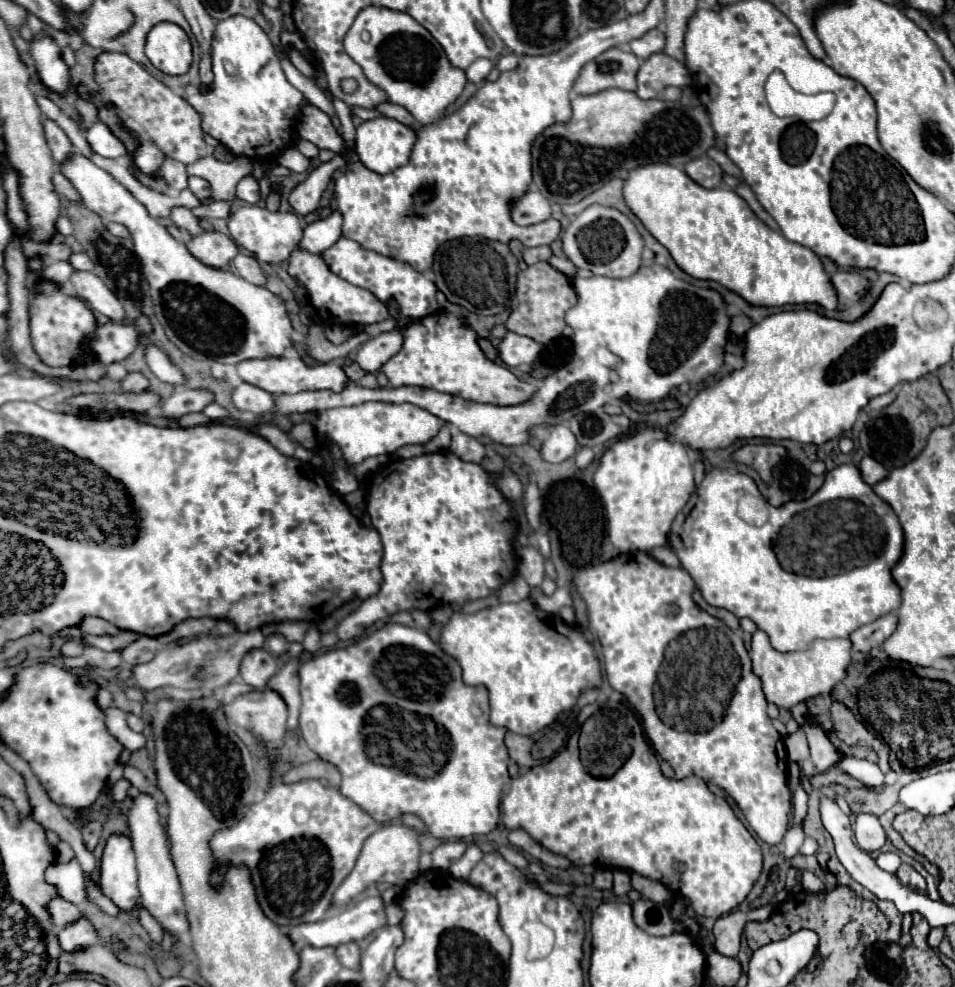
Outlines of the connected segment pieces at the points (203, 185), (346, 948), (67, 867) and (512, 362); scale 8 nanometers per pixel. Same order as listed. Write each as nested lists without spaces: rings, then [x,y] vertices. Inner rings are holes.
[[[190,176],[188,178],[188,188],[202,200],[202,198],[208,198],[210,196],[210,184],[198,176]]]
[[[346,942],[336,946],[336,956],[340,960],[342,966],[350,968],[350,970],[358,970],[358,962],[360,962],[360,948],[356,942]]]
[[[70,860],[68,864],[52,864],[46,870],[46,880],[58,888],[58,894],[64,900],[72,904],[82,904],[86,900],[84,874],[76,860]]]
[[[508,332],[498,346],[498,356],[510,368],[520,366],[520,364],[532,364],[538,354],[540,354],[538,342],[514,332]]]

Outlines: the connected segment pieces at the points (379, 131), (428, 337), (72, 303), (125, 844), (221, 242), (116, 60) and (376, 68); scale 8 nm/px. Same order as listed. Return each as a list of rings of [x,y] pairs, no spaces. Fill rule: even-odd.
[[[380,116],[380,118],[374,118],[374,120],[362,122],[358,126],[358,132],[356,132],[356,156],[368,170],[372,170],[376,174],[388,174],[388,172],[408,164],[408,156],[410,156],[410,152],[414,148],[414,142],[416,142],[416,134],[414,134],[412,128],[400,124],[398,120]]]
[[[438,292],[438,302],[444,312],[426,316],[424,320],[412,322],[404,330],[404,344],[396,356],[392,356],[380,370],[388,376],[394,388],[398,386],[422,386],[438,390],[444,394],[460,396],[480,404],[512,406],[532,400],[536,386],[524,380],[518,380],[506,366],[490,362],[478,342],[476,332],[466,324],[460,308],[446,302],[444,294]]]
[[[36,282],[32,286],[32,304],[34,306],[30,312],[30,336],[34,350],[42,358],[42,362],[50,366],[66,366],[90,358],[80,354],[80,346],[92,336],[96,322],[92,312],[84,306],[80,298],[62,294],[62,290],[50,282]]]
[[[110,836],[106,842],[100,864],[100,890],[124,912],[140,904],[134,852],[126,836]]]
[[[204,232],[196,238],[192,238],[188,242],[188,250],[202,264],[216,268],[216,270],[228,270],[230,262],[238,254],[238,246],[220,232]]]
[[[104,52],[96,58],[96,70],[102,70],[96,82],[102,86],[100,94],[106,98],[106,104],[130,126],[136,126],[142,136],[150,138],[166,156],[182,164],[192,164],[208,156],[200,118],[174,118],[174,92],[148,74],[140,64],[124,54]]]
[[[378,6],[364,8],[344,38],[344,50],[360,64],[368,80],[386,92],[390,102],[404,106],[420,124],[432,124],[432,120],[444,116],[466,84],[464,70],[450,66],[442,46],[424,26],[404,12]],[[364,32],[370,34],[370,42],[360,38]]]

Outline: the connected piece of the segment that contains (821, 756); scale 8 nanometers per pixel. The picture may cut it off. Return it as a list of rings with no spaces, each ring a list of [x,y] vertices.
[[[804,724],[802,730],[808,736],[810,744],[810,758],[816,764],[818,770],[828,770],[834,762],[840,760],[840,752],[834,748],[834,744],[828,740],[826,732],[818,724]]]

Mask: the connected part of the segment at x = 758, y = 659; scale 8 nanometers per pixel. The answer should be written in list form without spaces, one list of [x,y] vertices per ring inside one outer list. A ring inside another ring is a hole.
[[[754,632],[750,644],[752,670],[762,680],[762,690],[766,702],[776,704],[778,708],[792,708],[798,702],[804,702],[812,696],[826,694],[832,690],[836,682],[846,676],[846,666],[850,664],[850,640],[834,638],[834,640],[814,640],[810,648],[800,652],[776,652],[770,646],[770,640],[764,632]]]

